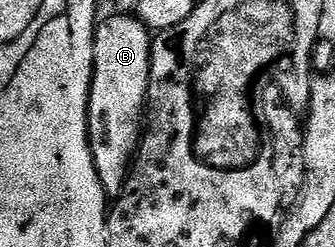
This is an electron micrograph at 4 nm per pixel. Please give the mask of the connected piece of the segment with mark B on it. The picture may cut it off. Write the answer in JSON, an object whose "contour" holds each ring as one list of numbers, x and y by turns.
{"contour":[[137,16,110,17,99,20,94,31,94,78,90,88,90,106,88,107,88,131,90,132,90,150,100,175,107,198,117,199,122,194,126,177,130,174,131,164,138,152,144,132,144,114,146,112,146,92,150,82,150,43,151,30]]}

